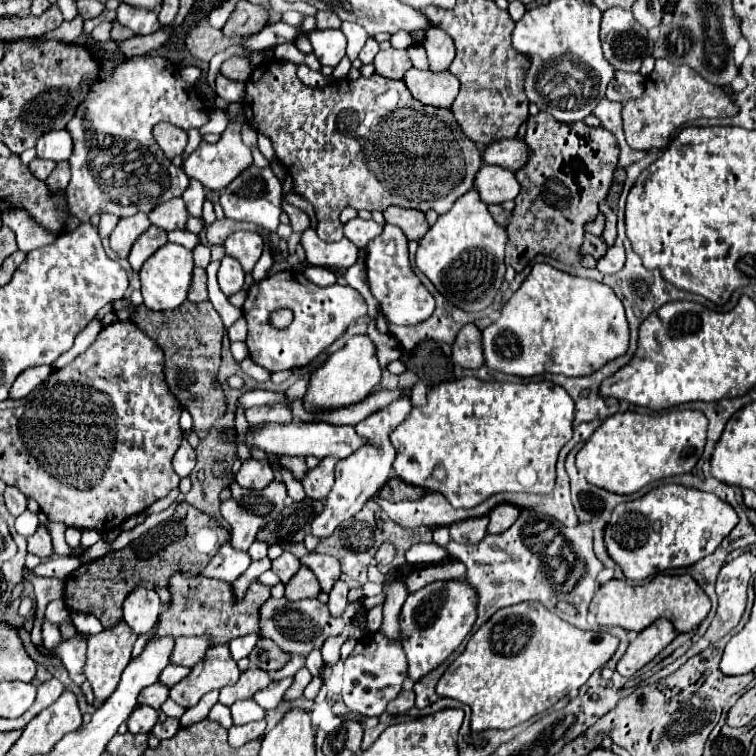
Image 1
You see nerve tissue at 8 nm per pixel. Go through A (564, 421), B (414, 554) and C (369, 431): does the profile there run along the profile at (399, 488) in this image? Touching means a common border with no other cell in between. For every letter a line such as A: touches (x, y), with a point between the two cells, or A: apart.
A: touches (410, 483)
B: apart
C: touches (385, 484)

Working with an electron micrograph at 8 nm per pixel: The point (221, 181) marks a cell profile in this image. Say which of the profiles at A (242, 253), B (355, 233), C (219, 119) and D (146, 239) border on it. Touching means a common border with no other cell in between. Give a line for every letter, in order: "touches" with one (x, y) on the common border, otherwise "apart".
A: apart
B: apart
C: touches (225, 128)
D: apart

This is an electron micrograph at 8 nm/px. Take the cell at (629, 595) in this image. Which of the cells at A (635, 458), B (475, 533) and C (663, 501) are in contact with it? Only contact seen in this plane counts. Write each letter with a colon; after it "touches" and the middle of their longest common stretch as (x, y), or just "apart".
A: apart
B: apart
C: touches (631, 581)

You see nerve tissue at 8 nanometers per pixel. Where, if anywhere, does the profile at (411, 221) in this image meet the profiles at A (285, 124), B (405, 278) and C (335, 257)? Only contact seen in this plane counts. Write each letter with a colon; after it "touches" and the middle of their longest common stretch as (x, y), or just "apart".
A: touches (403, 208)
B: touches (400, 228)
C: apart

